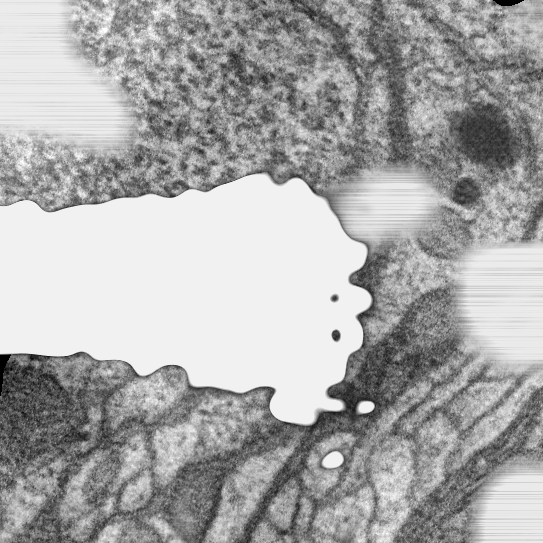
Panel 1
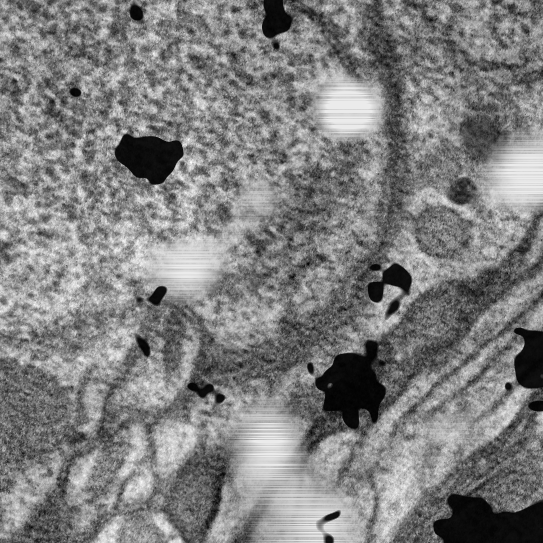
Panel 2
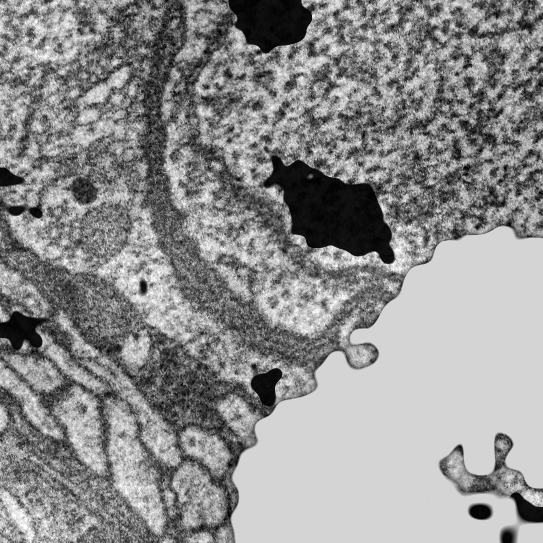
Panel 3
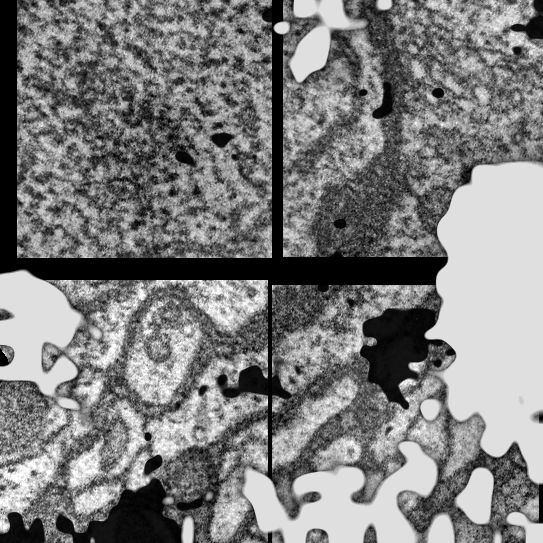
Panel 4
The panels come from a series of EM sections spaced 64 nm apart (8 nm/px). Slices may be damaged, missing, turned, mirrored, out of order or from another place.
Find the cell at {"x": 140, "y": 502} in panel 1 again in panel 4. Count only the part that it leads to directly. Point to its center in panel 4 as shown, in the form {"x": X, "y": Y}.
{"x": 141, "y": 481}

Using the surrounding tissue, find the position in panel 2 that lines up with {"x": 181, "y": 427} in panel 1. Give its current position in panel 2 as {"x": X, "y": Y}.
{"x": 181, "y": 427}

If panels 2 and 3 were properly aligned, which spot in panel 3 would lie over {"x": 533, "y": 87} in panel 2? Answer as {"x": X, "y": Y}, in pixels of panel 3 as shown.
{"x": 9, "y": 87}

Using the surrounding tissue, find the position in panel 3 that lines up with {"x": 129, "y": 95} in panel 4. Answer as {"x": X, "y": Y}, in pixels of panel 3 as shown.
{"x": 429, "y": 109}

